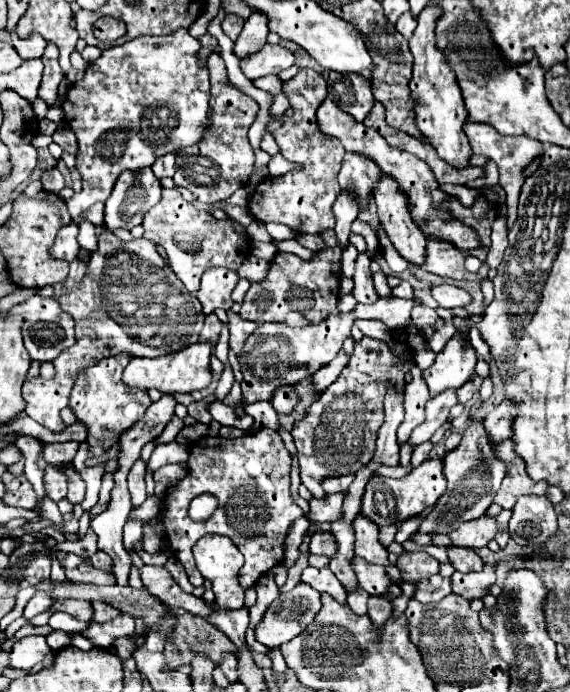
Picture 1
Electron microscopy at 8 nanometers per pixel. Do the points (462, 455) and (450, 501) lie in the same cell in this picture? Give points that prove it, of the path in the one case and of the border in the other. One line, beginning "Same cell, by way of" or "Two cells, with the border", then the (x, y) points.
Same cell, by way of (459, 478)

